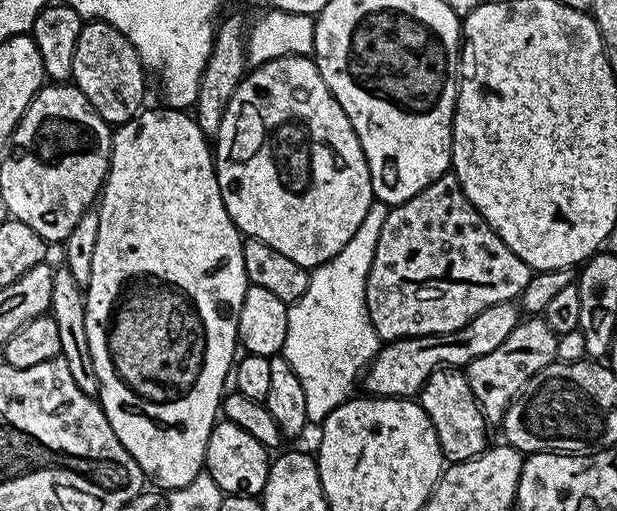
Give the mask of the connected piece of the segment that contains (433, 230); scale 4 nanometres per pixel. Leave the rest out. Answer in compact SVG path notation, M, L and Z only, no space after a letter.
M448 174L388 211L385 226L381 226L381 238L377 238L373 266L369 266L367 313L383 342L404 340L410 336L440 336L464 328L489 306L506 304L522 297L532 275L529 265L505 246L503 239L471 205L458 178Z

